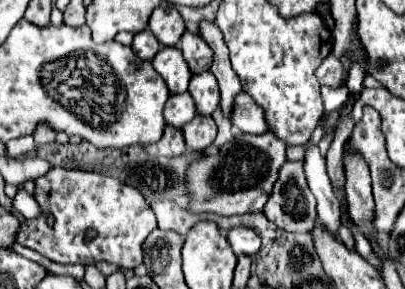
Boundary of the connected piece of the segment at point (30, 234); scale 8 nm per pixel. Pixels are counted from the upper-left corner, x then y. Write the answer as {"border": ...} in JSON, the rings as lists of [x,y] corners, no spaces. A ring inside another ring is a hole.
{"border":[[[55,166],[45,176],[35,180],[35,200],[39,202],[43,214],[37,220],[21,224],[17,234],[19,244],[29,246],[59,264],[95,264],[99,260],[125,268],[137,268],[143,264],[141,246],[149,232],[157,227],[157,220],[137,188],[99,172]],[[45,212],[55,216],[53,228],[45,224]],[[87,228],[99,232],[89,244],[83,240]]]}

